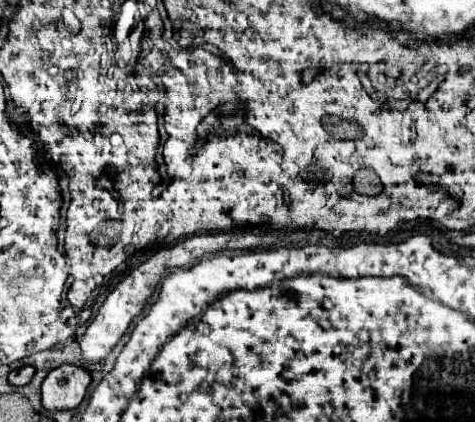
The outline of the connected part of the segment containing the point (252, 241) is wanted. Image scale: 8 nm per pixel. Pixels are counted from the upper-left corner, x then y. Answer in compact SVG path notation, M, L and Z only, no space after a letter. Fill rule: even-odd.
M216 233L216 235L192 235L172 247L164 247L160 251L156 251L146 263L142 263L140 267L136 267L130 275L126 275L116 289L106 297L104 305L98 309L96 317L92 319L92 323L88 325L80 349L82 349L82 357L90 363L100 363L110 351L112 347L122 339L122 335L128 331L130 323L134 321L134 317L138 317L148 299L152 297L152 293L156 291L158 283L162 281L162 277L174 269L186 269L192 267L194 263L198 263L202 257L212 255L212 253L220 253L226 249L258 249L258 237L240 237L234 233Z

